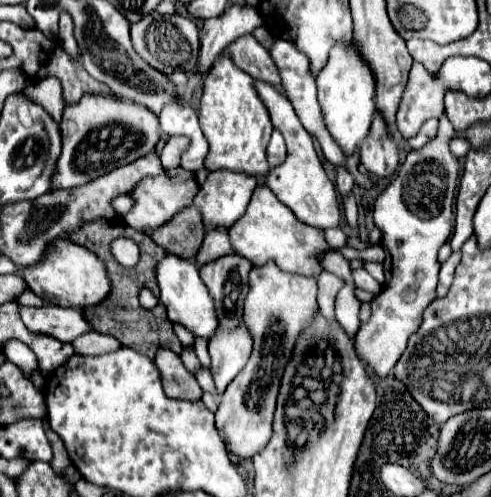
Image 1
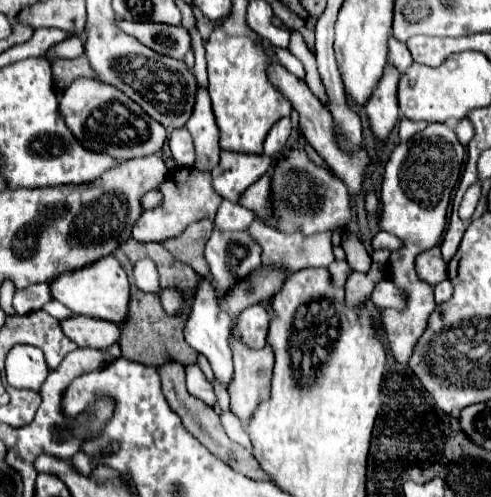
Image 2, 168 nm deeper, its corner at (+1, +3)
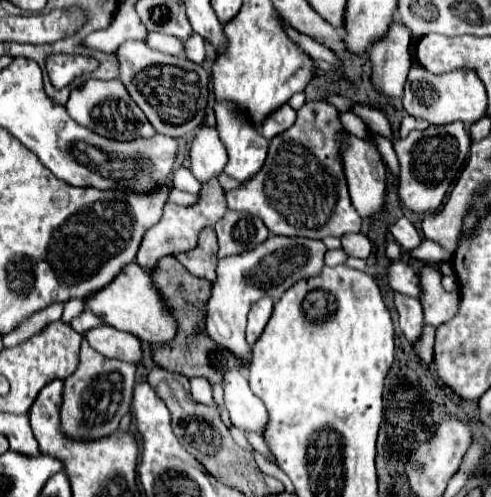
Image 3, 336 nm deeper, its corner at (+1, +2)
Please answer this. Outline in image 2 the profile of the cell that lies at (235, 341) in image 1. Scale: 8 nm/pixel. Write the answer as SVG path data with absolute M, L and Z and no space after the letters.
M255 304L245 308L233 324L235 338L243 342L249 348L263 348L267 344L267 332L269 332L269 314L263 306Z

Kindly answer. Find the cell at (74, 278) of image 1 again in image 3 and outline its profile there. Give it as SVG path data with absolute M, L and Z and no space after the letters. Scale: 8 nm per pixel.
M131 263L131 267L125 267L123 275L113 279L113 283L109 283L103 291L91 295L87 299L87 307L97 317L101 317L107 325L113 325L115 329L133 333L141 341L147 341L153 345L165 345L177 333L175 317L171 315L171 309L167 307L163 295L155 287L151 273L141 269L137 263Z

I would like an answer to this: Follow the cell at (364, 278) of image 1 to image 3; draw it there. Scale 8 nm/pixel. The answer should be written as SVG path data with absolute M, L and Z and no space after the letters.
M355 233L355 235L345 235L341 237L343 249L347 255L351 257L359 257L359 259L367 259L371 253L371 241L367 239L367 235L363 233Z

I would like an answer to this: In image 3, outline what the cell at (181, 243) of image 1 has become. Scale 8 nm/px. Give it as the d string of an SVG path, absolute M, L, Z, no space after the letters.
M211 227L203 229L199 235L199 247L195 251L177 255L177 259L197 277L215 281L215 267L217 267L217 237Z

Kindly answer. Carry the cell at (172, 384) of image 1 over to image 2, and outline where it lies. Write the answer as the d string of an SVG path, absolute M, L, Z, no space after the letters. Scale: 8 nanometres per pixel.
M165 362L163 366L157 368L157 372L159 372L159 376L161 376L163 394L165 394L167 402L169 402L169 406L181 416L183 424L187 426L187 430L189 430L191 434L195 434L195 438L199 438L199 442L201 442L207 450L211 450L211 454L215 454L217 458L221 458L223 462L227 462L233 470L239 470L241 474L245 474L245 476L249 476L249 478L253 478L253 480L269 480L267 474L263 474L263 472L259 470L259 464L255 462L251 450L247 450L247 448L235 444L233 440L229 440L229 436L225 434L225 430L223 430L223 426L221 426L221 422L219 422L217 412L215 412L209 404L205 404L203 400L199 400L199 398L195 398L195 396L191 396L191 394L187 392L187 386L185 386L185 368L183 368L179 362Z

